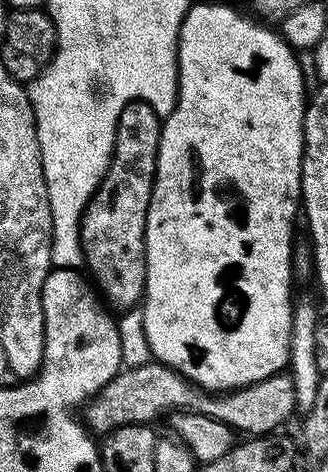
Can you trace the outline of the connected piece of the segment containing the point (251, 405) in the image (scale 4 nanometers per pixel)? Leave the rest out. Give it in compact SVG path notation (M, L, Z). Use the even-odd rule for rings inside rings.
M156 361L142 364L141 367L124 368L120 370L113 380L102 388L101 392L95 394L87 402L82 410L83 422L88 430L97 437L104 437L117 427L133 424L148 424L154 422L153 419L176 411L186 411L195 414L203 414L209 418L215 418L219 422L225 423L236 432L245 432L246 436L268 436L274 434L290 416L295 413L296 391L292 383L290 374L278 373L266 377L264 380L256 381L251 385L245 385L240 389L212 393L200 389L184 377L182 373L176 372L168 365Z

